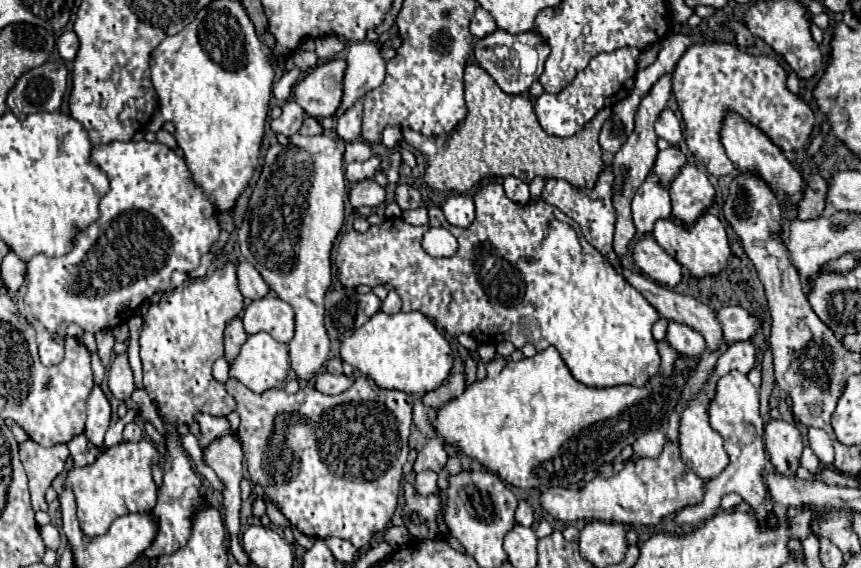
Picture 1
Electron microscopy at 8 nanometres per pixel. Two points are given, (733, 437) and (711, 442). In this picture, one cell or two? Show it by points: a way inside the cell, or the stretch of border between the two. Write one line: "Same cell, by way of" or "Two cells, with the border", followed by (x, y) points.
Two cells, with the border (705, 481), (710, 481), (720, 476), (729, 464), (729, 456), (724, 450), (722, 437), (710, 424), (707, 404)

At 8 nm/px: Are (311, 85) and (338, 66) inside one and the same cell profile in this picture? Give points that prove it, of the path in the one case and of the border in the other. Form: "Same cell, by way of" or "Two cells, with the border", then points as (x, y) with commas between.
Same cell, by way of (323, 72)

